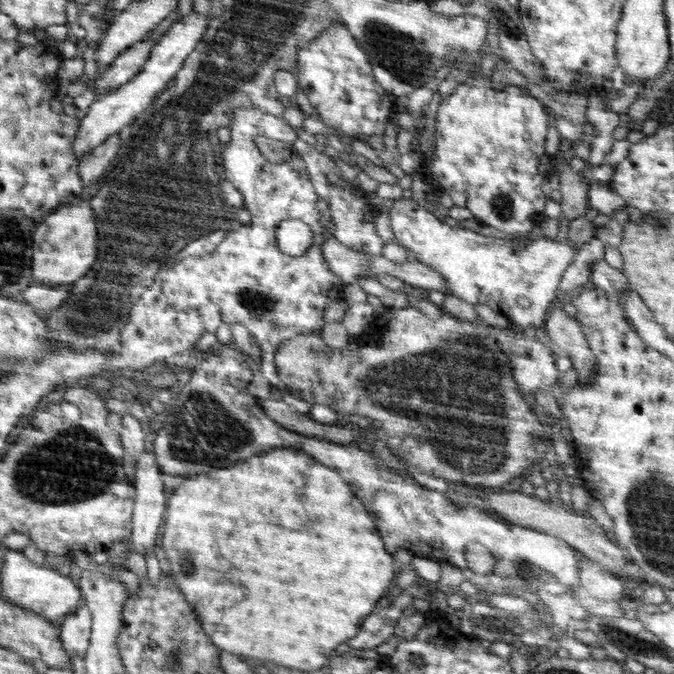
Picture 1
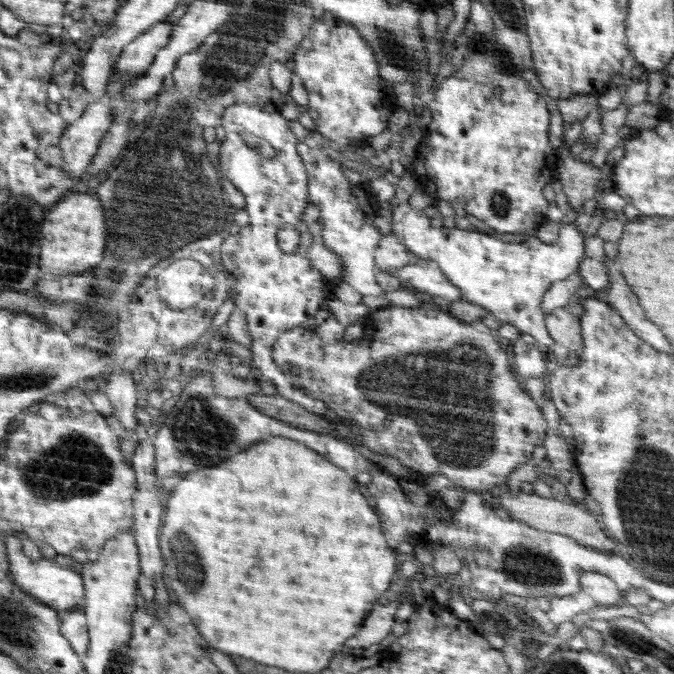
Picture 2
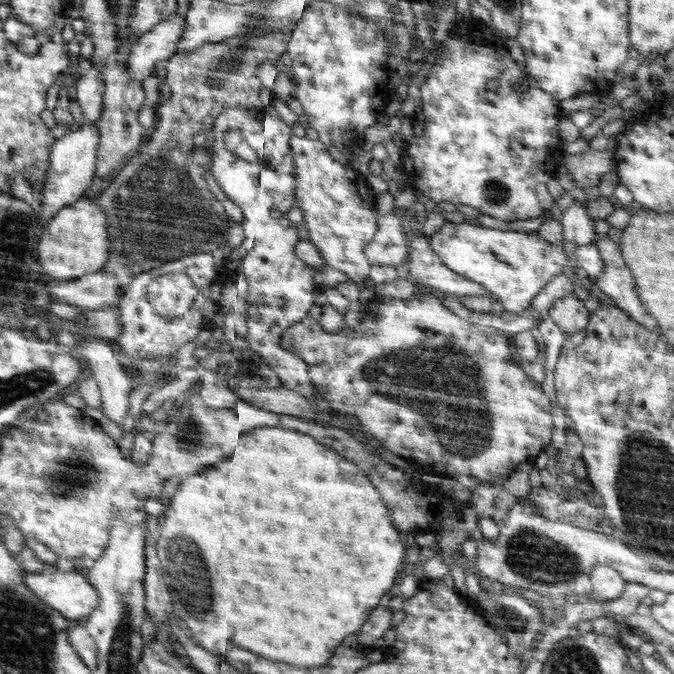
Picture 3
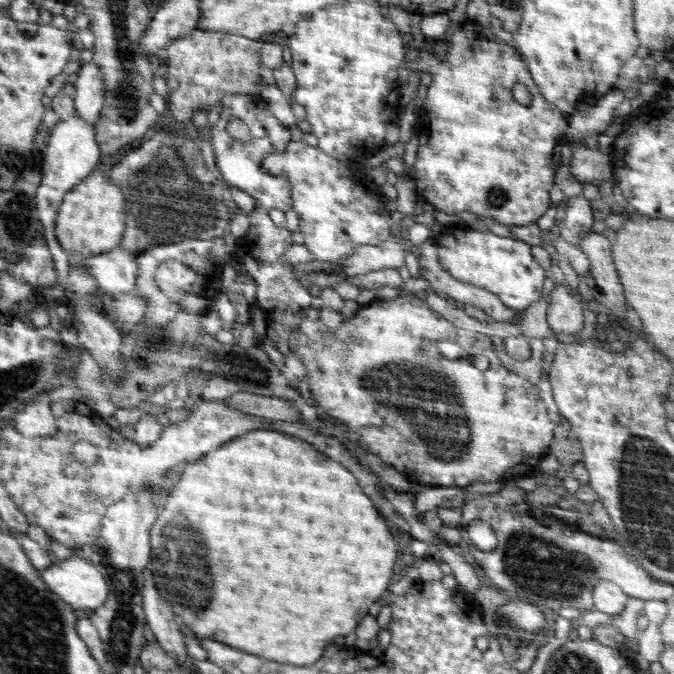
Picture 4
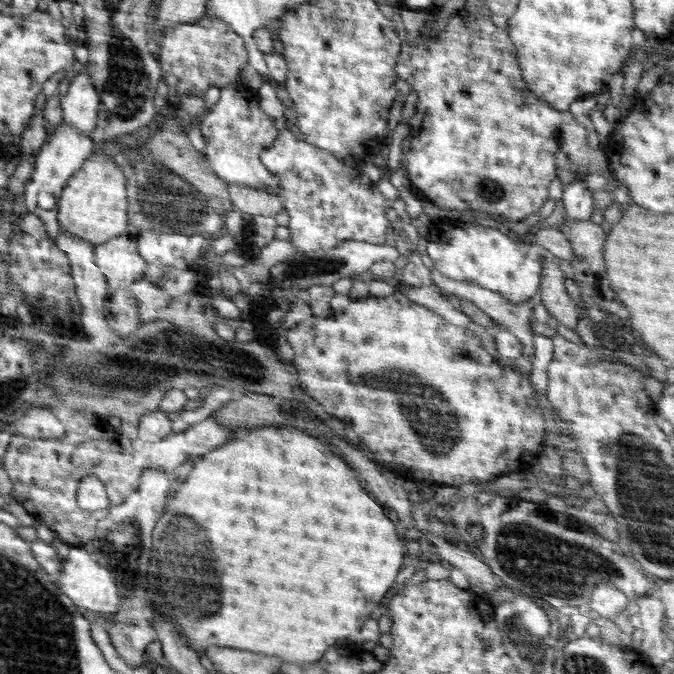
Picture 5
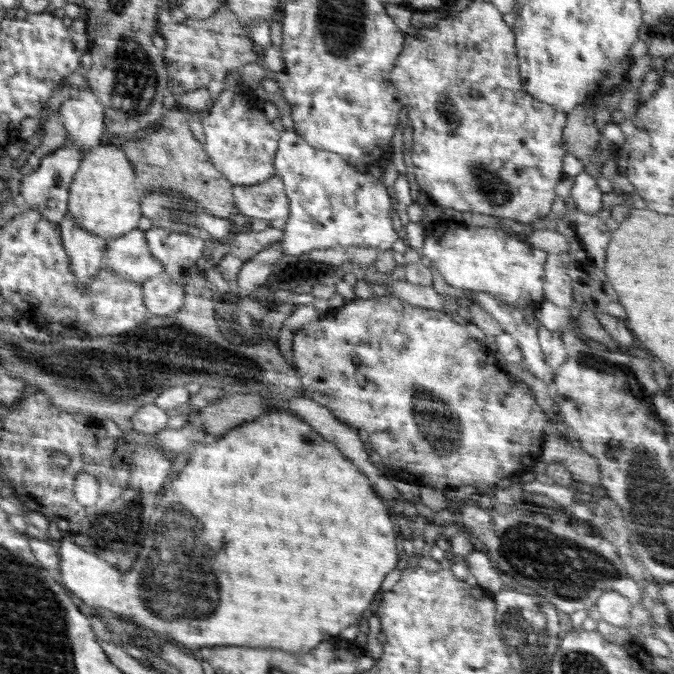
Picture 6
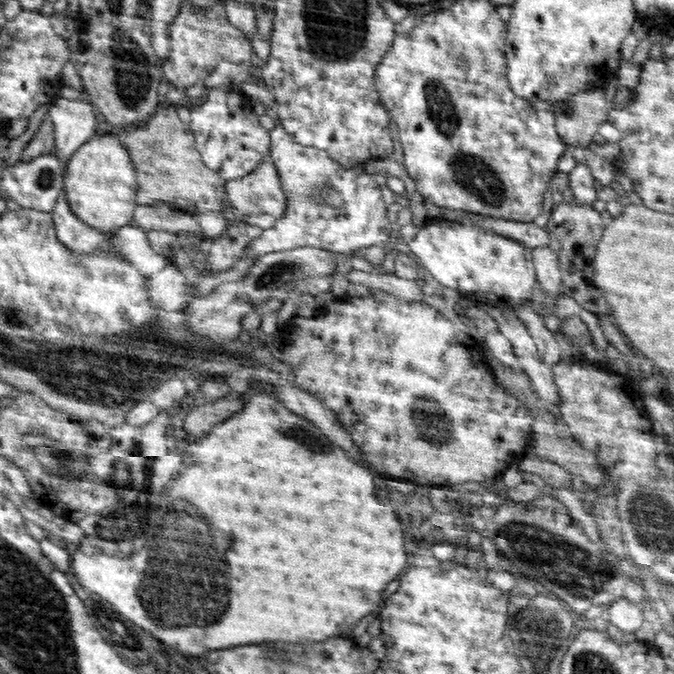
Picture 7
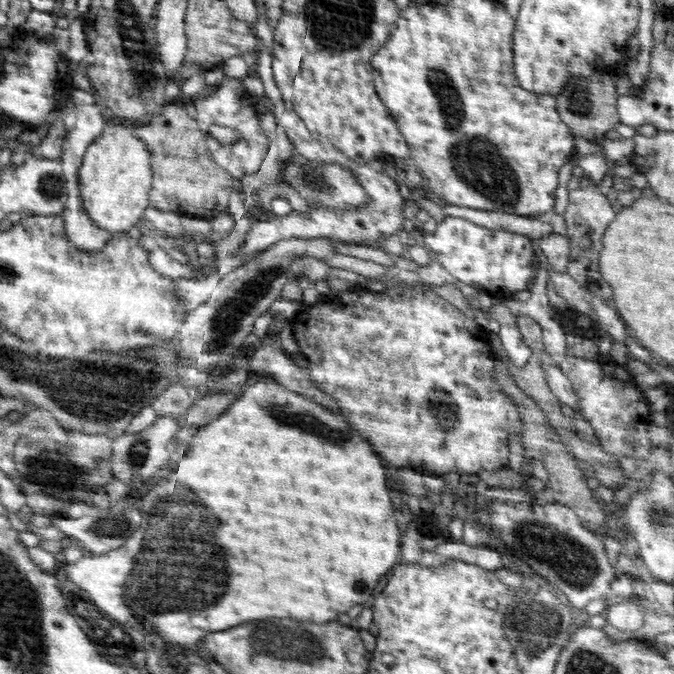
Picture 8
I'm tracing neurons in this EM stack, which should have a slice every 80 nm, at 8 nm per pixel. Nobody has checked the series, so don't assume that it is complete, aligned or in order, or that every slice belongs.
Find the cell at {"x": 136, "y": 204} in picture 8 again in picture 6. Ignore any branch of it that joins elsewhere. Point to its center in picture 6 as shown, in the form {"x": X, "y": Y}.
{"x": 105, "y": 199}

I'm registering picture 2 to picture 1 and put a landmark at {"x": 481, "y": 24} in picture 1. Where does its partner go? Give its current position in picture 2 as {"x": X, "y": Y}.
{"x": 482, "y": 19}

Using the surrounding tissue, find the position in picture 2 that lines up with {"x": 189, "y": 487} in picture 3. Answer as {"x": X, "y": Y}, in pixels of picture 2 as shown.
{"x": 191, "y": 477}

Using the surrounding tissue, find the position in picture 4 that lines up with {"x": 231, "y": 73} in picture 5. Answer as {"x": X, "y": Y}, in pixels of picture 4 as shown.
{"x": 236, "y": 76}

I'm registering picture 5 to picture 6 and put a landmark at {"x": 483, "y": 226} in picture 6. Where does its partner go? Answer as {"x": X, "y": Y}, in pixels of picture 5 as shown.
{"x": 478, "y": 223}

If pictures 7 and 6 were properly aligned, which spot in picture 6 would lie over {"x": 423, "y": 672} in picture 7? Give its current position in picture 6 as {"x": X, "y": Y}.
{"x": 416, "y": 671}

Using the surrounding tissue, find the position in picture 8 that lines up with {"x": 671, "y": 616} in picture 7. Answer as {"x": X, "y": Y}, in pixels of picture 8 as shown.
{"x": 666, "y": 615}

